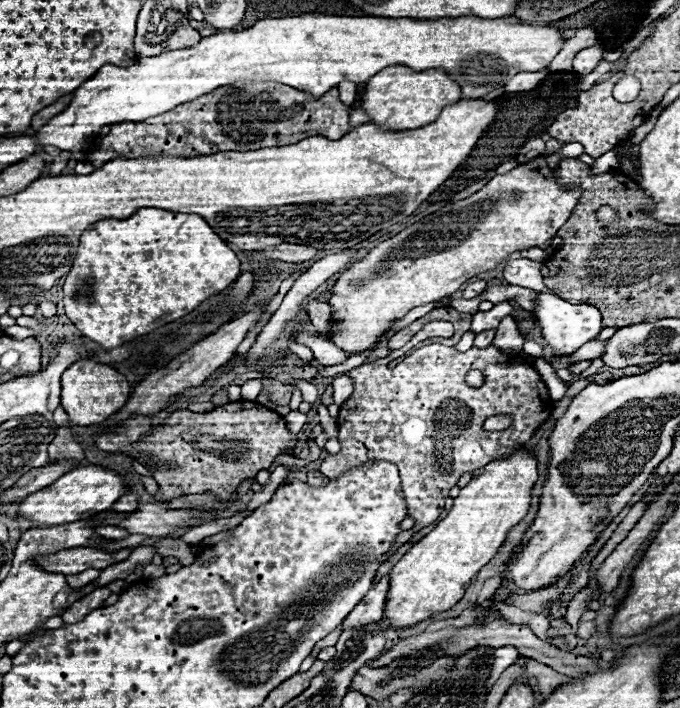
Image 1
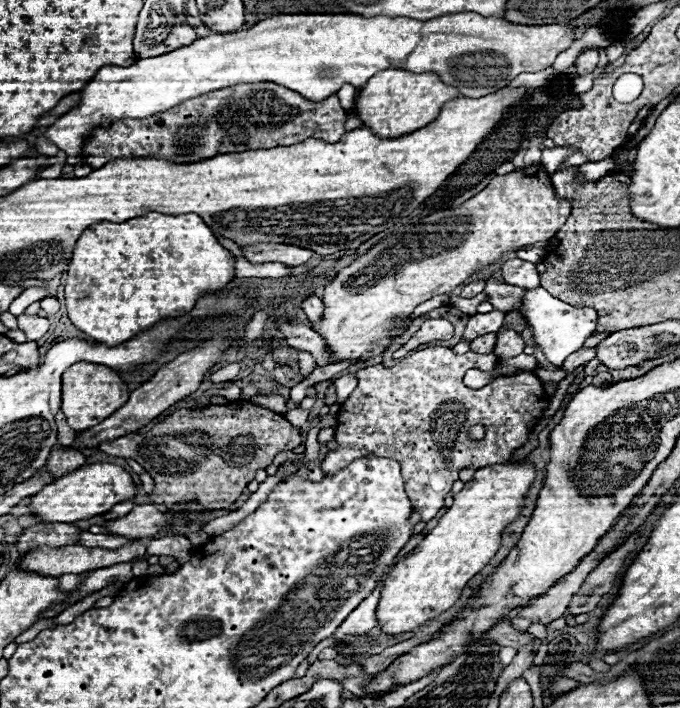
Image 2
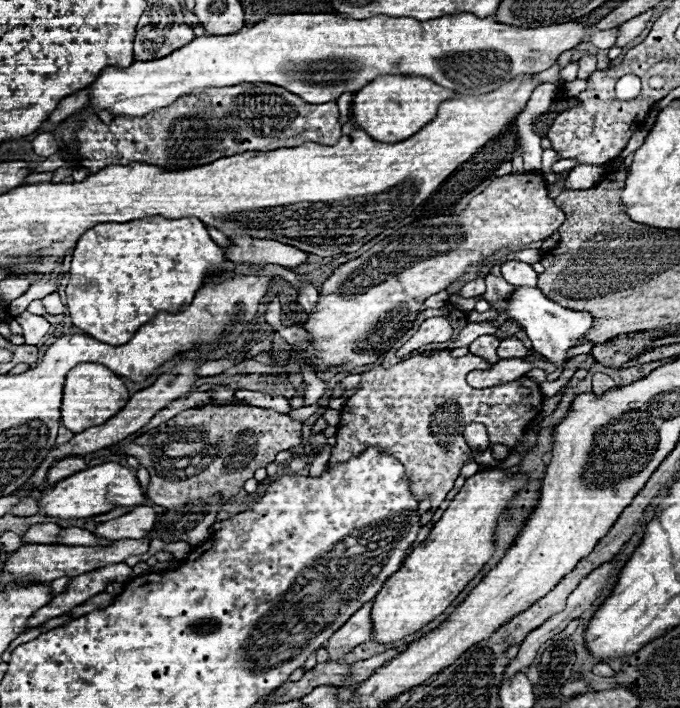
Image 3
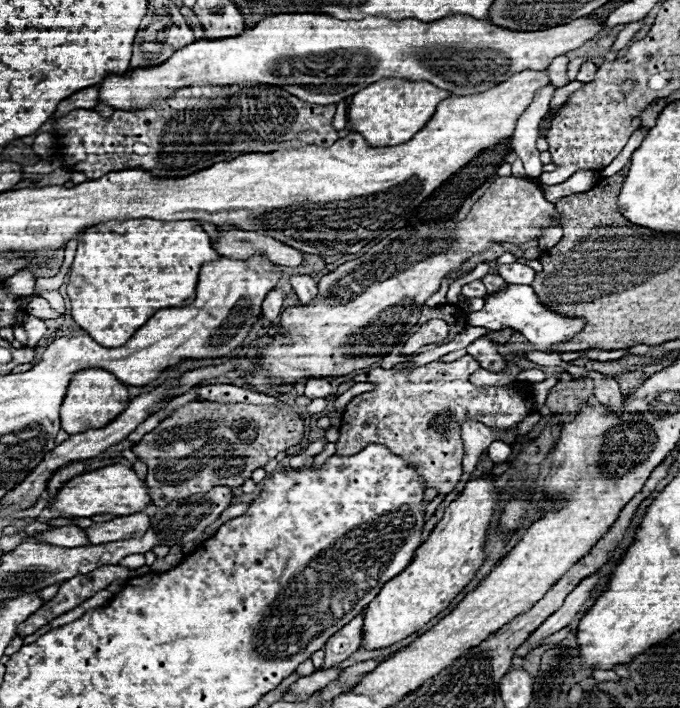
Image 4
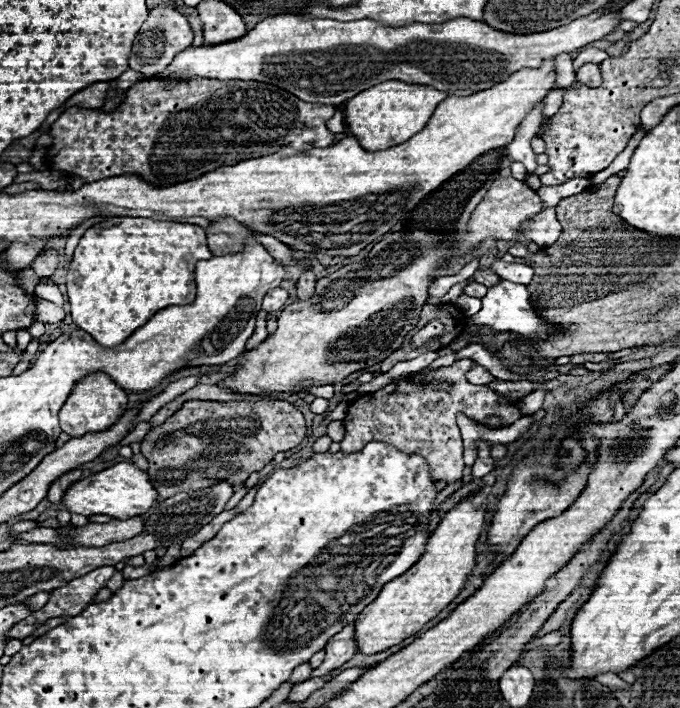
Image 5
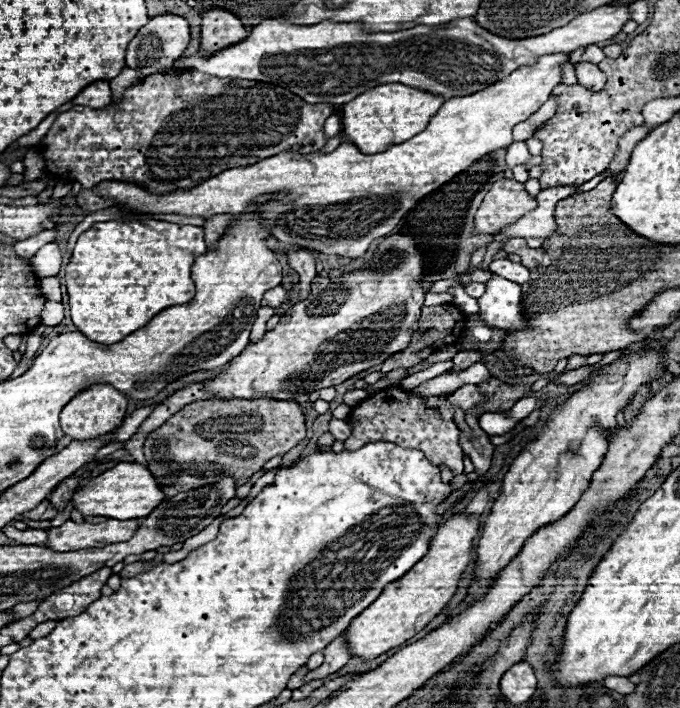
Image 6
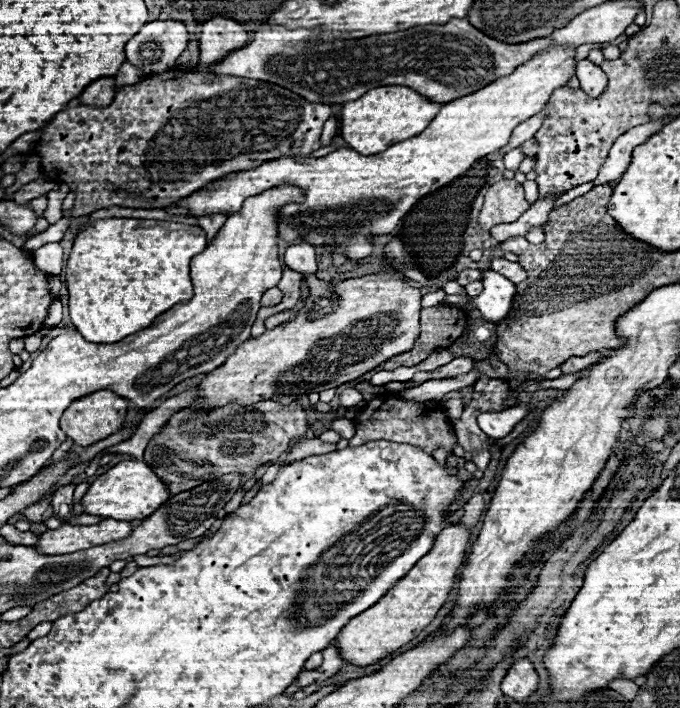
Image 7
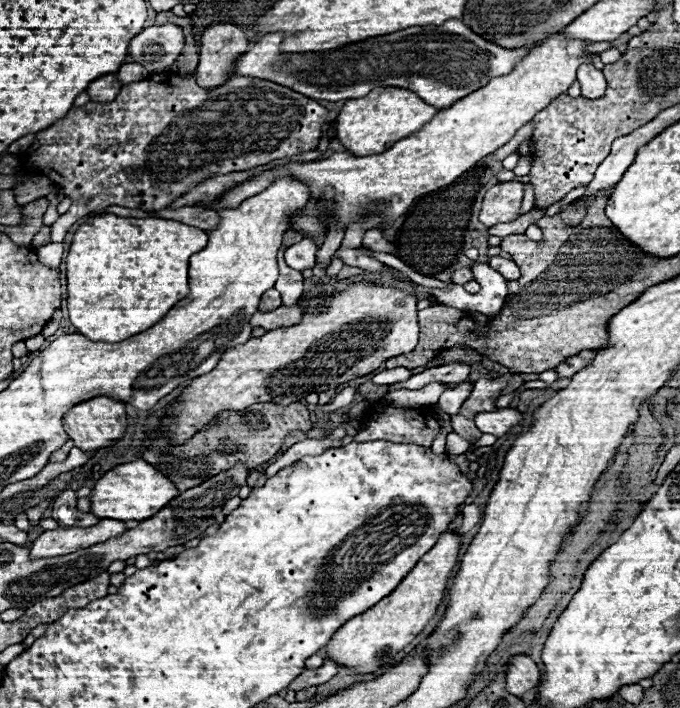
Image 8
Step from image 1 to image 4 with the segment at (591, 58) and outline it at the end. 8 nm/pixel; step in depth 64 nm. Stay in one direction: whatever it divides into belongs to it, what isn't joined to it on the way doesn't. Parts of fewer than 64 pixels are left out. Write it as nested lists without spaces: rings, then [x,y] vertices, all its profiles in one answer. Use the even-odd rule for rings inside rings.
[[[586,60],[582,66],[580,66],[580,72],[578,72],[578,78],[576,80],[580,80],[580,82],[590,82],[590,80],[594,80],[594,74],[596,74],[596,70],[598,70],[598,66],[596,64],[592,64],[590,60]]]

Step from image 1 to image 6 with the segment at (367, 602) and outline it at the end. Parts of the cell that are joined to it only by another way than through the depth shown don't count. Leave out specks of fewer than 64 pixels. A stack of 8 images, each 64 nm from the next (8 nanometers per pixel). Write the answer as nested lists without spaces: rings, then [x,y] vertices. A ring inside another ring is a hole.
[[[342,632],[340,636],[336,636],[326,648],[324,648],[324,664],[312,672],[306,674],[304,682],[310,682],[314,678],[326,678],[334,672],[338,672],[348,660],[350,660],[350,648],[346,644],[346,632]]]

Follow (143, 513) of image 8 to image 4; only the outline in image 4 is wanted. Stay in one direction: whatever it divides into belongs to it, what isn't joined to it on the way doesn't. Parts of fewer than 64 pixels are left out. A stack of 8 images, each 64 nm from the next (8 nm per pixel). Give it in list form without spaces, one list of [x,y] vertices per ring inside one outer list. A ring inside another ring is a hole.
[[[110,464],[86,474],[80,474],[72,480],[68,480],[58,494],[52,498],[50,510],[58,512],[62,516],[78,516],[78,518],[90,518],[96,514],[136,514],[138,510],[144,510],[150,504],[146,482],[136,476],[136,472],[130,466],[124,464]]]

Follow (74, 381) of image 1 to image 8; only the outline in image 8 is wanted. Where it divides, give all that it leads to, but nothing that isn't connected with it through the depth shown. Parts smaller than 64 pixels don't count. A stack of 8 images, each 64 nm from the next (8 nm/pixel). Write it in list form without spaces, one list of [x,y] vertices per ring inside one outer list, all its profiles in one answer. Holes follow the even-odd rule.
[[[96,396],[96,398],[84,400],[84,402],[72,406],[64,414],[62,424],[64,424],[64,430],[68,432],[70,440],[74,440],[74,446],[78,446],[84,452],[100,450],[100,448],[112,446],[116,440],[120,440],[124,436],[124,430],[126,430],[126,404],[118,402],[110,396]]]

